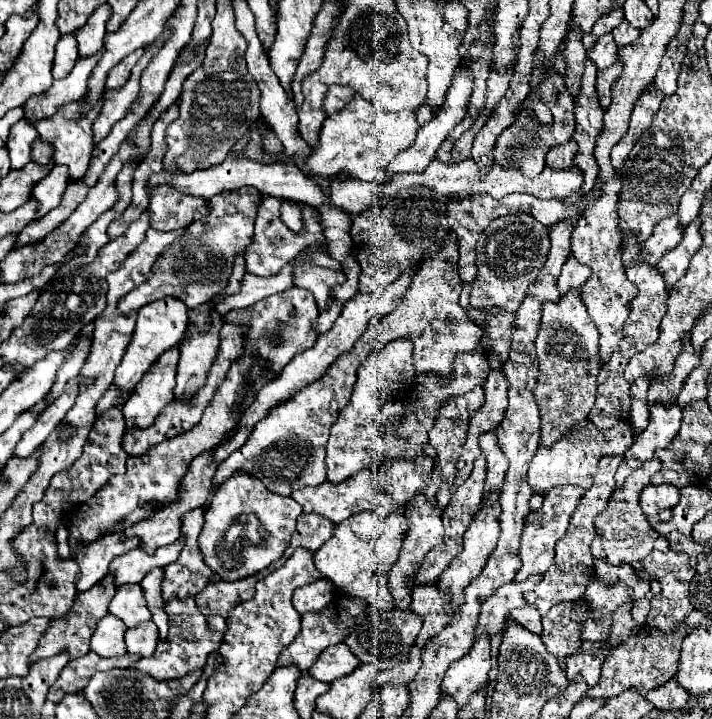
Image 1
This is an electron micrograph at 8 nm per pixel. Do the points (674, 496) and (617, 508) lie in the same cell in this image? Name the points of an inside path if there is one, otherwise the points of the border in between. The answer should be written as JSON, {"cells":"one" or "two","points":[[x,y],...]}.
{"cells":"two","points":[[650,521],[647,520],[646,515],[644,515],[644,512],[640,507],[639,500],[642,489],[644,489],[646,485],[651,484]]}

